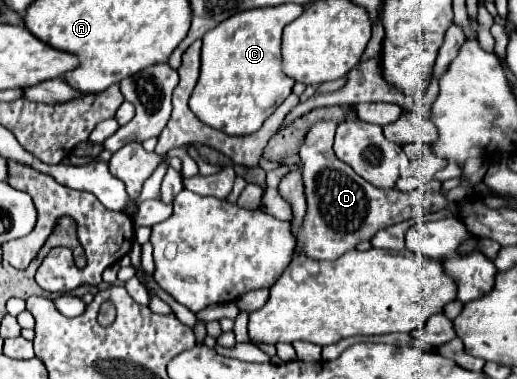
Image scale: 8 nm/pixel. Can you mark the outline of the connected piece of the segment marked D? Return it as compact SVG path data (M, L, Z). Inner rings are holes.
M317 121L309 129L305 143L301 145L299 151L303 161L307 213L297 235L297 247L301 247L301 253L293 251L293 255L305 255L317 261L321 259L333 261L343 253L355 249L357 243L369 241L379 229L385 229L389 225L405 221L405 217L411 217L409 193L407 195L395 193L393 197L393 189L379 189L371 185L363 177L359 177L347 163L335 157L333 137L337 125L339 123L333 121ZM325 213L329 213L329 223Z

